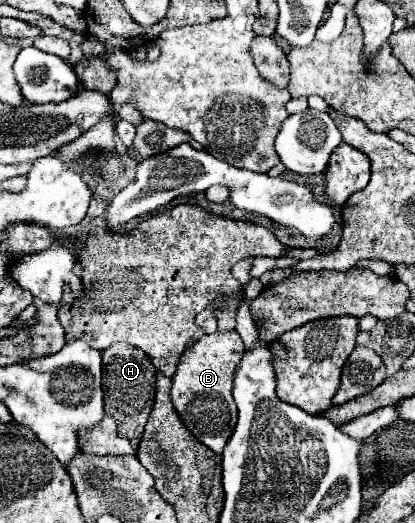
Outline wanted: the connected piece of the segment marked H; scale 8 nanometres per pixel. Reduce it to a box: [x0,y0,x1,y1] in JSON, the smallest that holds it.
[103,343,155,449]

